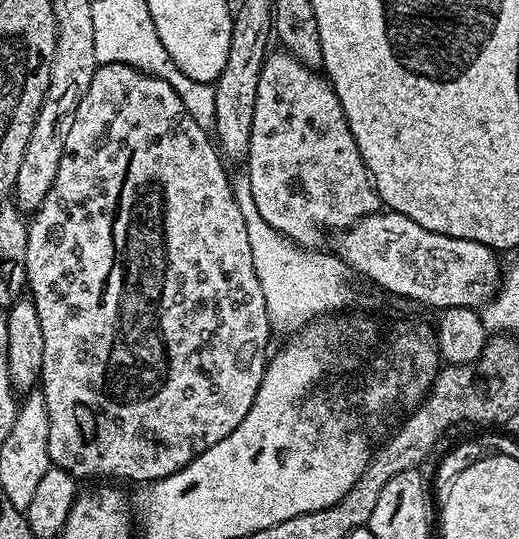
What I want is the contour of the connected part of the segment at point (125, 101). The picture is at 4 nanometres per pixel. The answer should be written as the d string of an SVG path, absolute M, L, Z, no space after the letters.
M124 64L99 65L98 71L94 73L92 84L88 84L88 92L80 100L80 104L75 108L68 125L65 127L66 139L64 140L64 156L60 156L60 169L56 171L56 184L44 196L42 207L33 215L28 226L26 235L26 284L28 287L28 297L36 304L36 313L40 315L40 329L44 331L44 364L42 365L42 381L40 389L44 396L44 404L48 412L48 456L51 463L69 474L75 479L82 478L106 478L102 480L114 480L110 478L131 478L134 482L149 484L158 482L162 478L172 476L180 468L184 468L196 456L208 452L212 444L220 444L236 428L240 428L240 420L248 416L248 408L252 408L252 400L256 400L256 392L262 383L262 371L264 369L264 357L262 353L266 350L266 341L272 335L268 308L264 304L264 291L260 289L260 280L256 280L256 267L252 264L252 247L248 245L248 228L244 225L244 216L240 213L240 204L236 204L234 187L231 175L226 175L226 170L222 167L223 155L216 145L215 139L192 116L188 116L188 108L184 108L184 100L172 92L172 84L164 80L154 78L150 74L143 74L141 70L125 66Z

